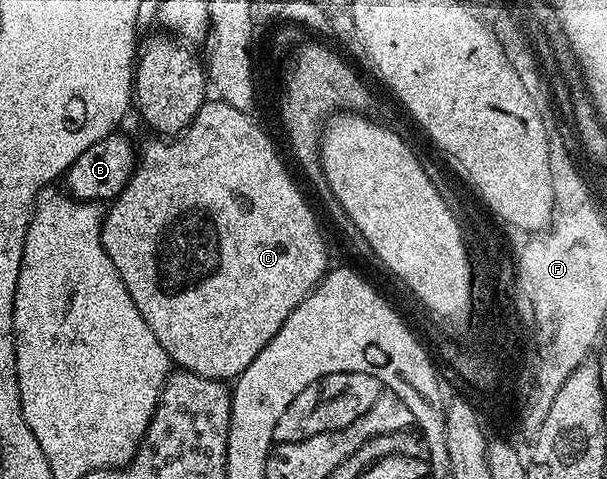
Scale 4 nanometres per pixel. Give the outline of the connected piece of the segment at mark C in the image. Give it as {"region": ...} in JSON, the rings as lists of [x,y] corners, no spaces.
{"region":[[[207,100],[197,112],[196,118],[178,137],[164,140],[155,136],[151,138],[152,142],[141,146],[137,154],[135,171],[131,173],[121,193],[110,199],[108,206],[111,207],[105,210],[101,218],[103,247],[109,260],[113,260],[113,268],[117,268],[121,280],[125,280],[125,288],[129,288],[129,296],[133,296],[137,312],[141,312],[145,324],[153,328],[153,336],[157,336],[157,340],[165,348],[168,359],[176,367],[192,370],[194,374],[206,378],[234,380],[241,372],[245,372],[245,368],[253,364],[257,352],[261,352],[261,348],[265,348],[265,344],[269,344],[269,340],[277,336],[281,324],[285,324],[293,308],[297,308],[301,300],[310,296],[311,291],[329,269],[327,246],[323,243],[323,234],[315,223],[315,214],[311,211],[310,204],[303,199],[303,194],[295,187],[290,172],[283,167],[270,136],[253,119],[251,114],[237,112],[237,108],[229,104]]]}

